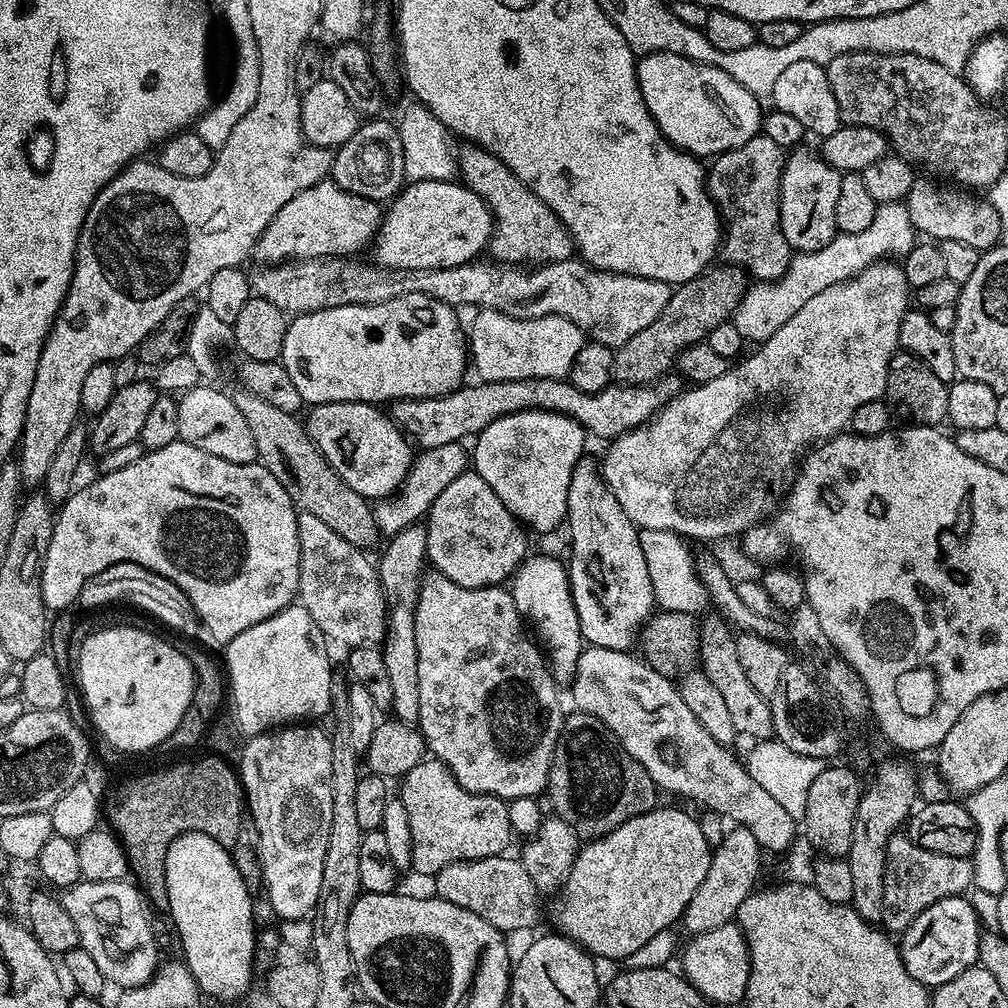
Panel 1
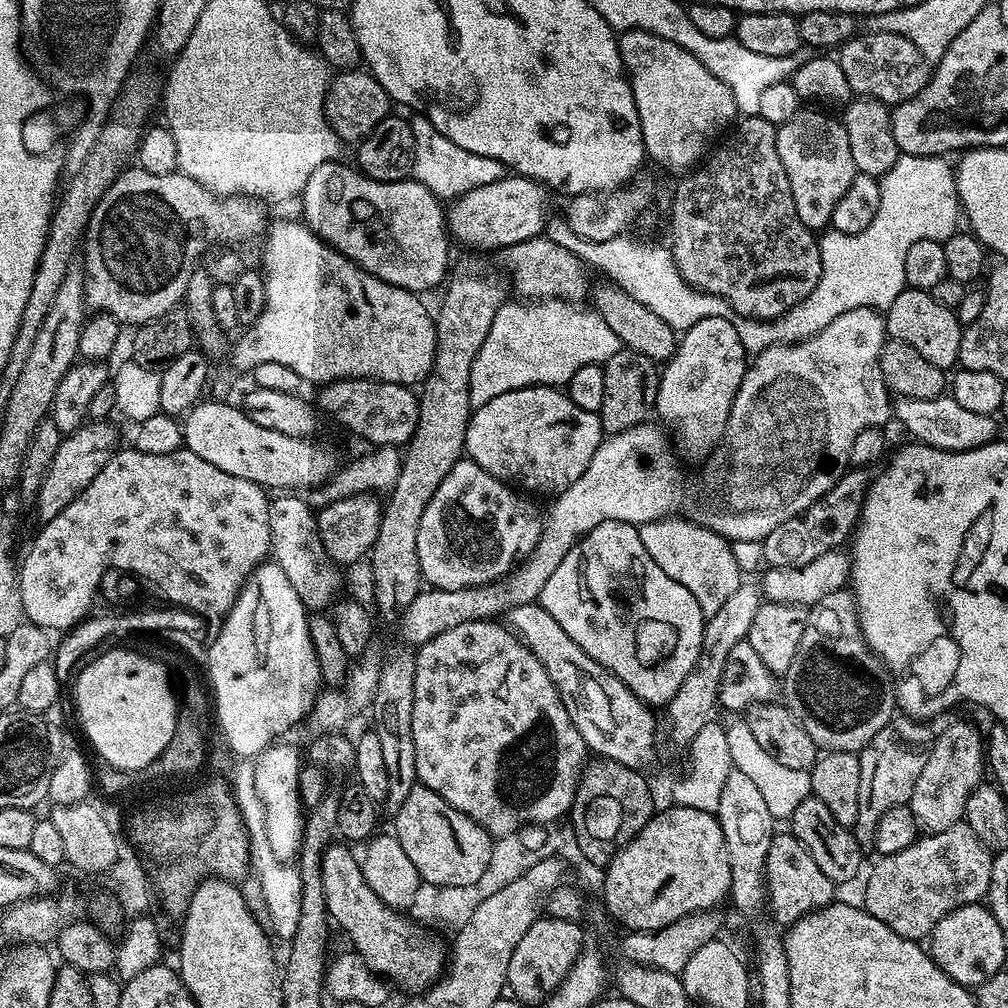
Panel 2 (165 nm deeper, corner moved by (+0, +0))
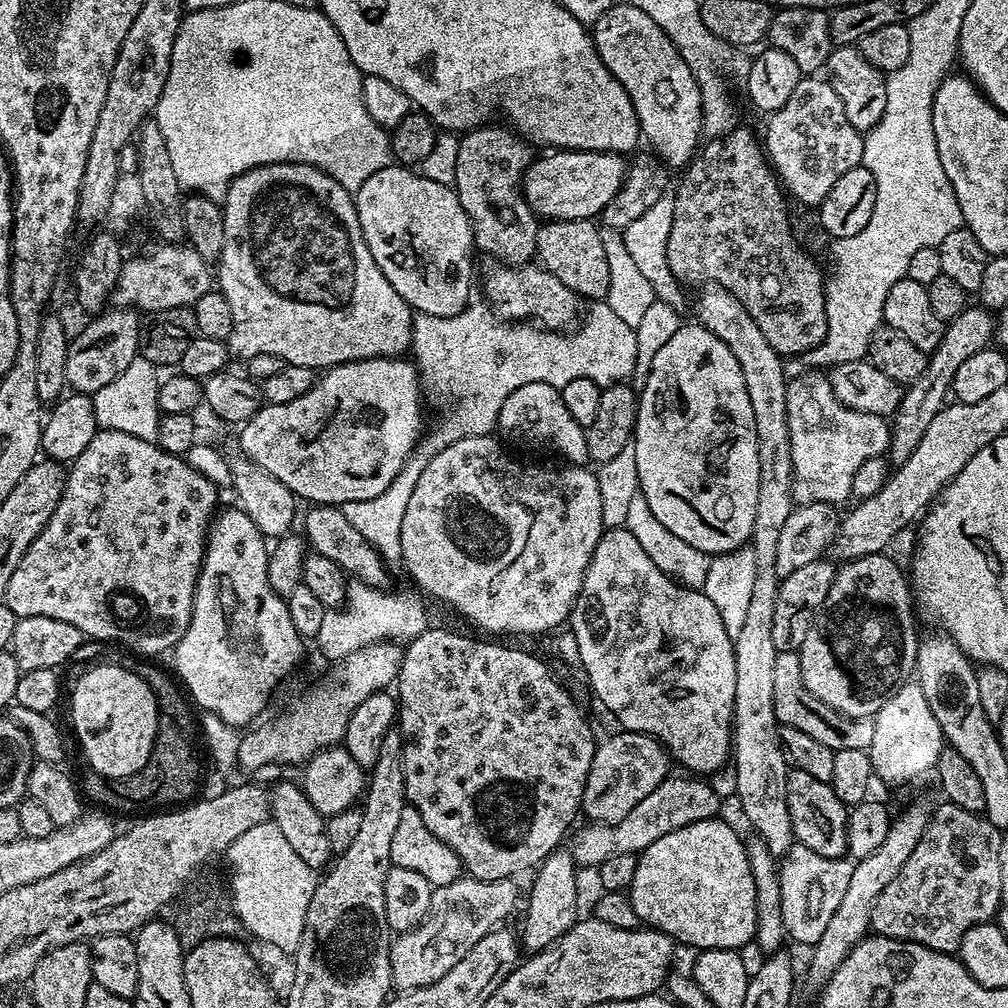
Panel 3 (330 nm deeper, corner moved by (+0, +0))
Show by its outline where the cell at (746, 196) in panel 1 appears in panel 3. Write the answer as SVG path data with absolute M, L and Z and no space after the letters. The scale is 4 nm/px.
M737 126L730 131L727 131L726 136L722 136L710 143L708 141L703 145L699 154L693 159L692 163L685 167L684 175L675 192L672 194L674 202L674 221L671 226L669 241L667 242L667 262L670 265L671 273L677 278L680 283L688 286L688 284L704 284L702 286L713 286L726 289L728 293L734 294L746 308L746 312L750 314L754 322L758 325L758 330L766 337L766 342L774 347L776 353L782 358L799 357L800 354L806 353L811 349L816 348L825 340L828 333L826 326L825 302L826 282L824 274L821 274L819 266L815 260L805 252L792 228L790 214L788 212L787 197L783 187L779 181L779 177L775 173L769 162L766 152L759 140L759 137L748 128Z

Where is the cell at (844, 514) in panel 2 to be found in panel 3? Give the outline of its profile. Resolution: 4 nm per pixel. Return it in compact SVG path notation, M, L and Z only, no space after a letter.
M983 306L972 307L965 307L962 314L945 323L942 342L938 342L936 349L929 355L926 370L922 370L920 377L903 389L901 402L890 417L886 455L893 465L899 466L902 462L906 462L906 458L910 458L910 454L914 454L914 449L918 446L918 442L922 442L930 422L934 422L936 415L946 406L944 395L946 397L949 395L954 374L958 374L958 366L962 366L966 358L978 354L978 350L989 347L993 343L993 313Z

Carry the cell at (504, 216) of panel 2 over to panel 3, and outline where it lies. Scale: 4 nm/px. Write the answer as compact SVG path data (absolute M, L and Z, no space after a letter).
M552 150L549 156L537 155L532 165L524 171L522 191L524 200L537 217L550 220L592 220L603 213L606 205L612 201L614 194L623 186L626 179L625 157L615 152L569 152Z

